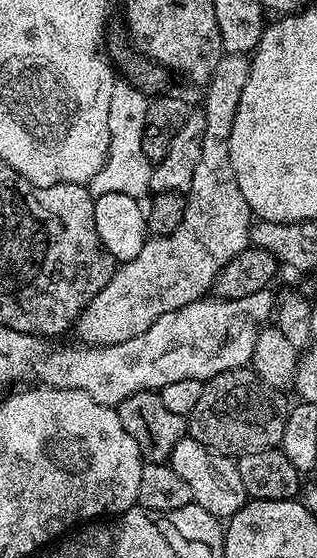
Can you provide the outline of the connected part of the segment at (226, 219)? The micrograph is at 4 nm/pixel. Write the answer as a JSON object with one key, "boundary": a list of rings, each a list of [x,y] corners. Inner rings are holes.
{"boundary":[[[224,53],[221,64],[217,64],[217,72],[206,83],[207,104],[205,113],[205,136],[201,144],[201,156],[197,160],[197,168],[193,172],[193,184],[186,195],[187,207],[183,222],[171,234],[164,238],[148,237],[147,243],[133,256],[133,260],[122,263],[115,275],[97,294],[85,309],[79,313],[79,319],[73,327],[80,343],[88,346],[108,346],[121,344],[125,340],[133,340],[133,336],[141,336],[141,332],[149,329],[165,312],[173,312],[190,302],[197,302],[214,287],[217,276],[241,251],[247,249],[251,240],[253,215],[245,196],[241,196],[241,188],[237,188],[237,176],[233,172],[233,164],[229,156],[229,136],[233,132],[233,122],[241,104],[241,94],[245,92],[245,84],[251,75],[251,63],[248,55]]]}

